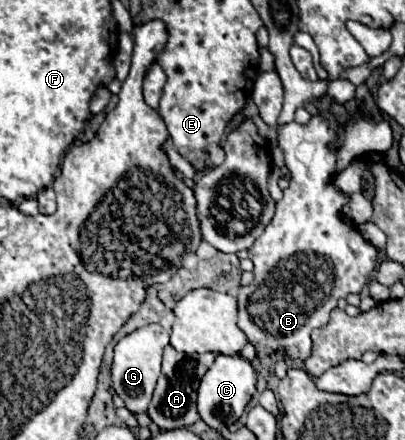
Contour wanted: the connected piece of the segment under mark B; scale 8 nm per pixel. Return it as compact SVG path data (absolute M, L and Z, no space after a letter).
M317 113L305 125L291 121L277 131L285 165L291 171L291 181L283 199L277 203L271 223L249 249L249 259L255 265L255 281L239 289L239 327L245 331L259 355L269 355L271 351L281 349L293 359L307 359L313 349L309 333L315 327L329 323L329 315L335 309L337 299L347 297L349 293L361 293L377 267L377 249L363 239L361 231L353 223L347 223L341 217L341 209L347 205L349 195L335 187L335 177L339 173L335 147L337 127Z

